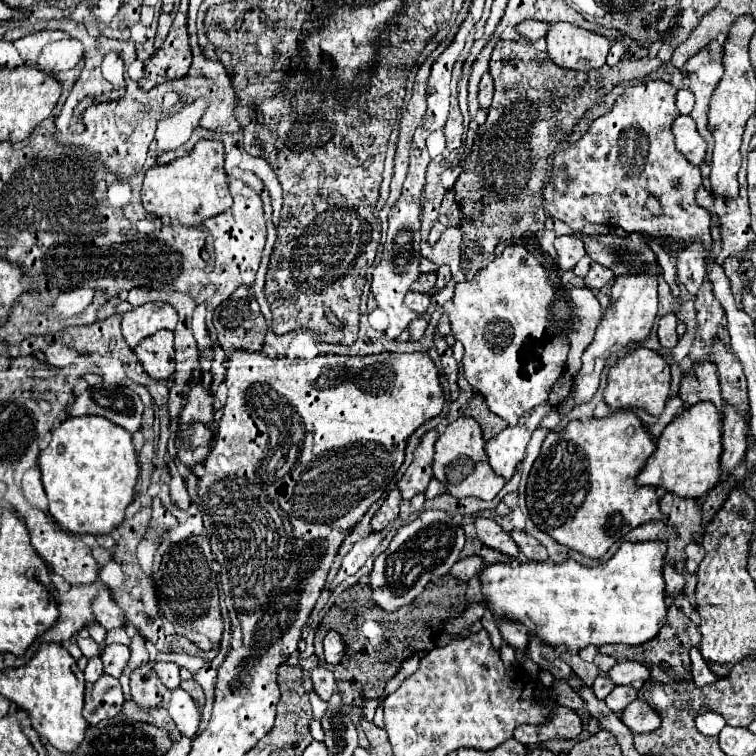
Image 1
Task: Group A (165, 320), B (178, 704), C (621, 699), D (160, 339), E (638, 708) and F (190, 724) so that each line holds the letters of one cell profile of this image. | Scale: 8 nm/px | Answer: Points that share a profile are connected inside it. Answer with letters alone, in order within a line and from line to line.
A
B F
C
D
E

